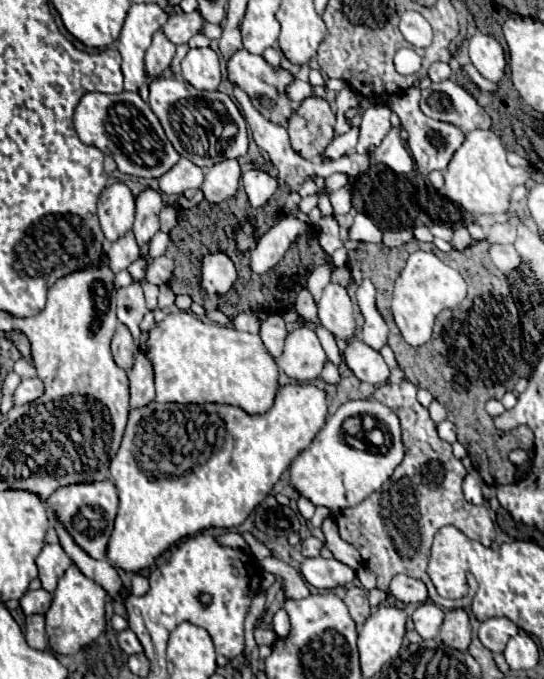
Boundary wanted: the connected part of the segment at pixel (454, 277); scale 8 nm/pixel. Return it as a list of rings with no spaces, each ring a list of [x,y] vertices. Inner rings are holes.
[[[415,251],[407,259],[407,267],[395,281],[393,313],[397,315],[397,327],[405,341],[413,347],[425,345],[431,339],[435,317],[443,309],[455,309],[467,295],[467,285],[459,271],[445,265],[433,253]]]

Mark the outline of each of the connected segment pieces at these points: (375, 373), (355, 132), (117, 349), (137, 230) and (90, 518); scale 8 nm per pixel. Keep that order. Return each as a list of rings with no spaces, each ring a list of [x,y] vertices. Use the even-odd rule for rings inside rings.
[[[353,339],[345,349],[345,363],[349,369],[367,383],[385,383],[391,375],[387,363],[383,361],[379,351],[373,351],[369,345],[361,343],[359,339]]]
[[[351,125],[351,129],[343,135],[337,135],[331,145],[325,149],[325,157],[329,159],[339,159],[343,157],[347,151],[353,151],[355,145],[357,145],[357,139],[359,139],[359,127],[357,125]]]
[[[119,325],[115,335],[113,335],[113,341],[111,341],[111,351],[113,351],[113,359],[115,363],[129,371],[133,367],[133,351],[135,351],[135,343],[133,343],[133,337],[129,333],[129,329],[125,325]]]
[[[145,187],[135,199],[135,223],[133,235],[143,247],[151,241],[151,237],[159,231],[159,211],[163,209],[163,199],[157,189]]]
[[[111,479],[103,481],[93,481],[93,483],[75,483],[75,485],[65,485],[59,487],[51,497],[49,505],[57,519],[65,523],[65,529],[69,535],[73,535],[75,543],[87,551],[93,559],[105,559],[109,535],[113,531],[113,521],[117,515],[117,487]]]

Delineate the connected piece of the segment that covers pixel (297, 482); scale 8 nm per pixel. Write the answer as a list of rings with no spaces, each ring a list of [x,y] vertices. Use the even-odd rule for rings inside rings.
[[[357,399],[347,401],[341,405],[333,415],[329,415],[325,427],[315,435],[311,445],[303,449],[297,459],[291,463],[291,483],[295,489],[305,495],[313,505],[329,507],[331,511],[341,511],[347,507],[355,507],[361,501],[365,501],[371,493],[375,493],[395,471],[395,467],[403,461],[403,439],[401,439],[401,425],[399,417],[377,399]],[[353,415],[373,415],[379,423],[387,425],[391,439],[383,439],[383,445],[379,445],[379,451],[371,449],[357,449],[353,447],[345,433],[343,433],[343,421]]]

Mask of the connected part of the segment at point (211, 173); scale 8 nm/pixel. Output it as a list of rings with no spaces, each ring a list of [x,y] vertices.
[[[235,159],[217,163],[205,173],[205,181],[201,185],[203,195],[209,203],[221,203],[229,197],[233,197],[239,189],[239,179],[241,179],[241,169]]]

